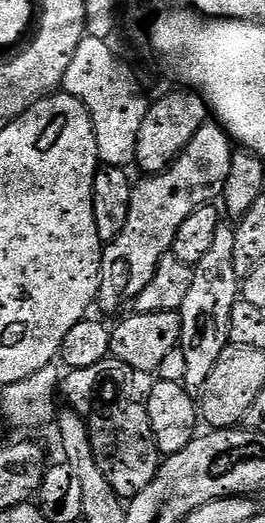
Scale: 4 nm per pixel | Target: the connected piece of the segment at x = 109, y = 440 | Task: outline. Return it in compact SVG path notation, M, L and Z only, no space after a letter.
M138 402L126 403L115 411L97 415L88 423L92 453L100 465L100 473L108 477L108 485L112 485L112 489L116 489L123 500L129 501L154 480L160 466L160 452L154 440L152 425L148 421L148 413L145 406Z

